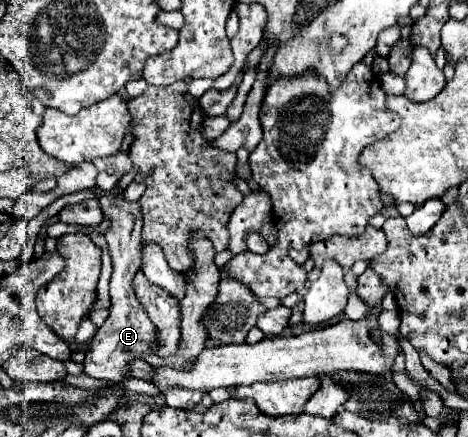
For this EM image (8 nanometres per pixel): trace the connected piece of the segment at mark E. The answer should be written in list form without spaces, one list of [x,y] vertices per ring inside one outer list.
[[[101,196],[99,200],[105,218],[109,220],[109,228],[105,239],[109,244],[109,254],[113,258],[113,276],[109,284],[111,292],[111,310],[103,328],[99,328],[97,336],[87,348],[83,360],[83,374],[91,378],[103,380],[125,380],[127,364],[133,358],[139,358],[145,352],[153,352],[151,344],[155,342],[155,326],[145,314],[143,306],[137,302],[133,292],[133,276],[141,268],[141,231],[143,218],[139,202],[127,202],[123,196]]]

